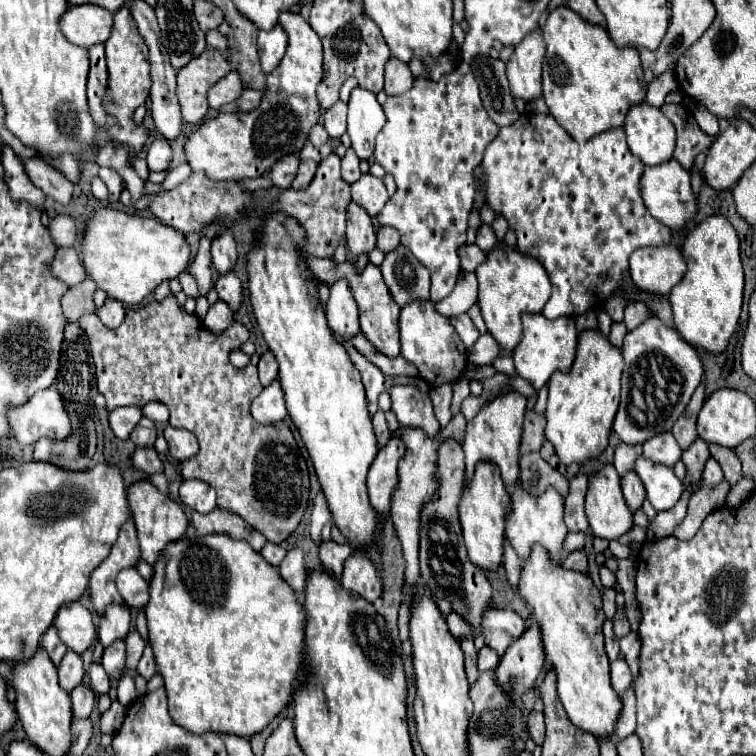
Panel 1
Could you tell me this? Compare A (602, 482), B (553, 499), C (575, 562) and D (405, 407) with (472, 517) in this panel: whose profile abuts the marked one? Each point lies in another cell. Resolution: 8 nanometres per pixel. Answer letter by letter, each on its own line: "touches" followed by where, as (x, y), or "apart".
A: apart
B: touches (507, 513)
C: apart
D: apart

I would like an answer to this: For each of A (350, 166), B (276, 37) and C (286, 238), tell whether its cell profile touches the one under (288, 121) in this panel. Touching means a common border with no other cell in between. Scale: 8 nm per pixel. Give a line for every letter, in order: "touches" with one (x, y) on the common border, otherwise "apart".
A: apart
B: touches (286, 46)
C: apart

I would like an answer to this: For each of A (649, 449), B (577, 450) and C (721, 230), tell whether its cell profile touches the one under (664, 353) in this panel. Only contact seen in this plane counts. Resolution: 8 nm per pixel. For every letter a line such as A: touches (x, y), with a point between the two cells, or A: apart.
A: touches (656, 435)
B: touches (620, 388)
C: touches (683, 339)

